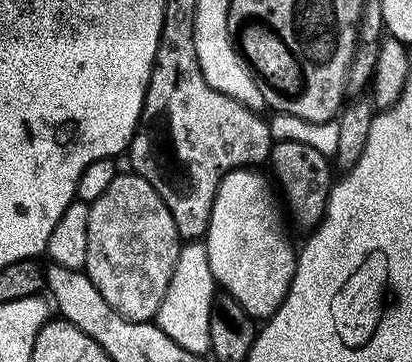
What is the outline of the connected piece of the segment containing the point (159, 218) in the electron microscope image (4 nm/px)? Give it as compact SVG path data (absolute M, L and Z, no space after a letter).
M135 172L119 173L110 187L106 188L106 192L89 205L87 214L87 248L86 260L84 261L84 273L90 279L92 284L96 286L96 290L102 294L102 298L108 302L112 309L116 310L120 316L126 320L134 322L151 321L156 314L156 310L160 307L162 296L165 294L166 288L169 286L170 276L173 275L174 264L177 263L177 256L180 254L182 239L177 232L177 225L174 224L174 218L170 214L170 210L166 208L165 202L156 192L153 185L146 181L144 177Z

